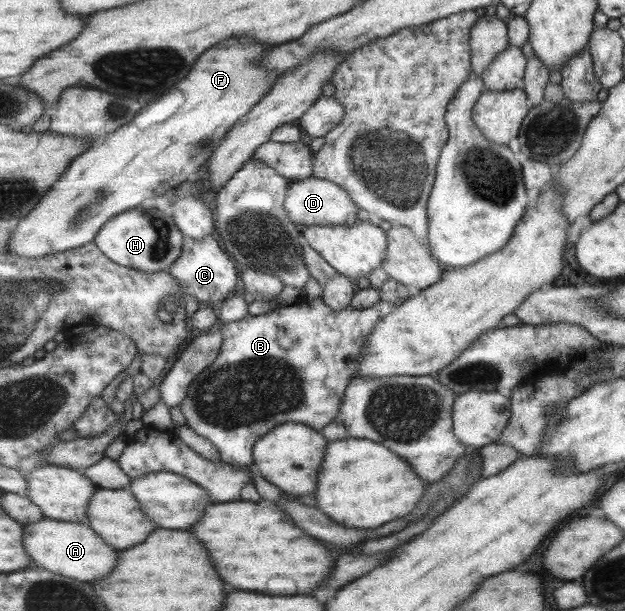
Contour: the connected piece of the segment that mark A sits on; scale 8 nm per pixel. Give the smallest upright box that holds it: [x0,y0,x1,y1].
[26,517,118,582]

